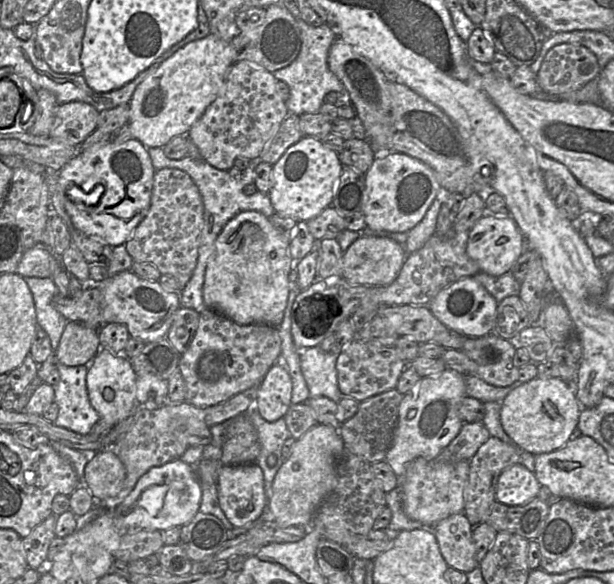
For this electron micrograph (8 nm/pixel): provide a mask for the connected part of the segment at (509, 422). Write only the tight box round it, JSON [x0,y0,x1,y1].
[500,377,583,455]

